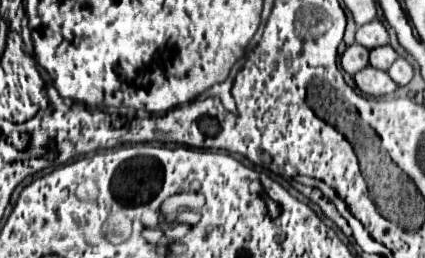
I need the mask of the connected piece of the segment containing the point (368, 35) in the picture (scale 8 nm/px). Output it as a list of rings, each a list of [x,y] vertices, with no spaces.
[[[374,19],[372,23],[358,27],[358,31],[356,31],[356,43],[364,45],[368,49],[386,45],[388,43],[388,31],[386,31],[386,27],[378,19]]]

